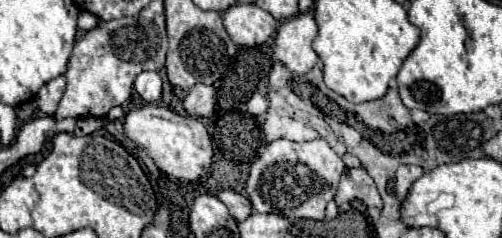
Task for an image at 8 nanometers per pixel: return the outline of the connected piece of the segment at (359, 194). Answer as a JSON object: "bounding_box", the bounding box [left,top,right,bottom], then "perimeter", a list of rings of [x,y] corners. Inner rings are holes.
{"bounding_box":[336,168,382,208],"perimeter":[[[348,168],[338,184],[338,192],[336,192],[336,204],[344,204],[350,200],[362,200],[366,206],[376,206],[382,208],[382,198],[376,190],[374,180],[366,174],[366,170],[362,168]]]}

